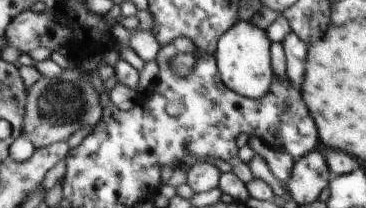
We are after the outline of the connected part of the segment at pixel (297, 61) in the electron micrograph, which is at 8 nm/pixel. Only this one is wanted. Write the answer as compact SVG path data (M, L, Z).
M293 31L282 41L286 57L286 77L299 88L306 77L308 45Z

